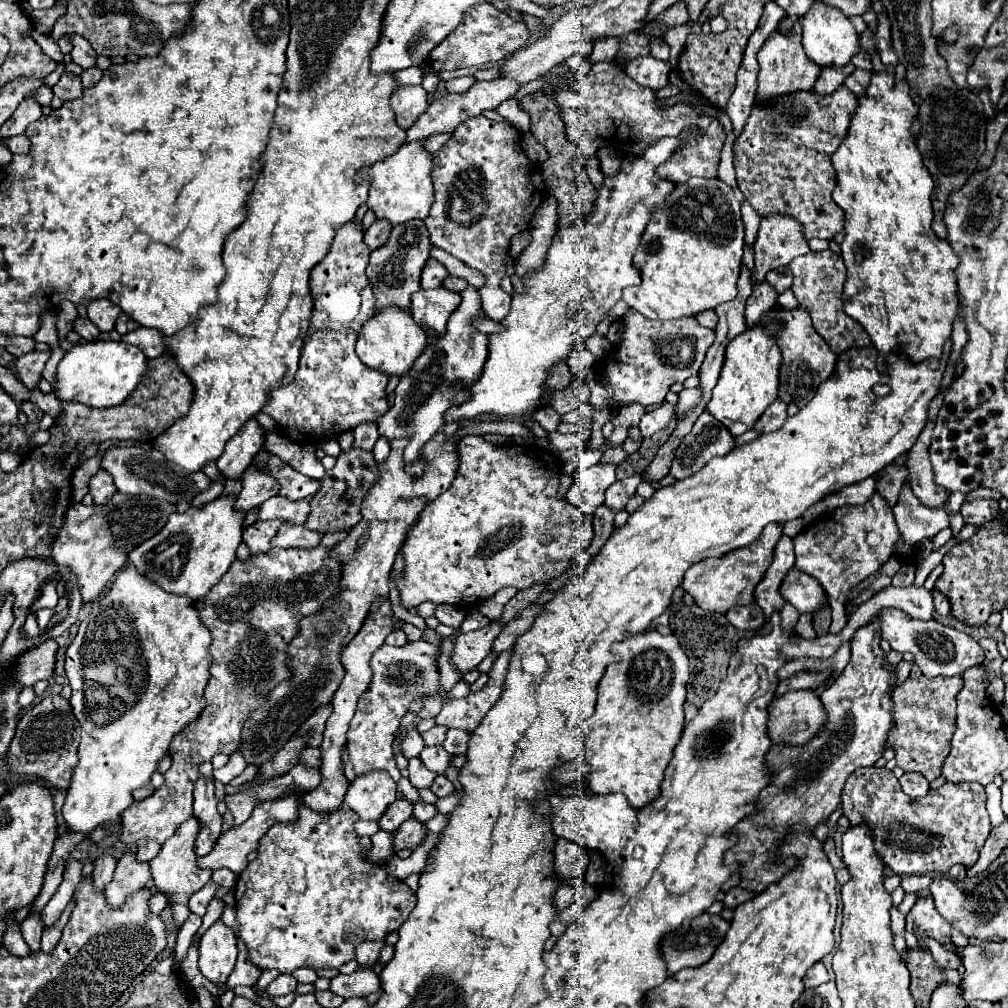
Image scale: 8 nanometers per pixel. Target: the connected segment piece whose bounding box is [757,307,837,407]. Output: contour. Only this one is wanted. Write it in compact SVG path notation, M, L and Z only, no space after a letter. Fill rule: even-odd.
M777 307L775 311L769 311L767 315L763 315L763 319L757 325L763 327L767 323L781 325L781 331L777 331L777 337L775 337L783 355L783 363L779 367L779 399L785 403L795 403L797 407L803 407L813 399L819 383L831 377L837 355L827 347L827 343L813 329L811 317L803 311L803 307L795 307L795 309Z

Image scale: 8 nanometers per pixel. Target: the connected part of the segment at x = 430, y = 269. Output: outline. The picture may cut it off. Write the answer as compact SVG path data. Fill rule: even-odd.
M429 259L425 269L423 269L423 275L421 275L421 287L423 289L433 289L433 287L441 287L443 279L447 277L447 269L437 261L437 259Z

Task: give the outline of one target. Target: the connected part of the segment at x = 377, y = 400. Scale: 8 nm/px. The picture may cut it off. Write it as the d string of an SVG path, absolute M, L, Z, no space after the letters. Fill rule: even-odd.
M357 219L341 225L331 251L311 271L309 289L313 297L313 317L307 339L303 341L295 381L271 391L267 407L261 409L273 417L281 429L300 429L308 433L309 439L323 433L339 435L341 431L351 431L359 423L377 421L389 409L385 391L389 377L367 369L355 353L361 325L375 313L375 297L365 275L371 249L365 245L363 235L363 223Z

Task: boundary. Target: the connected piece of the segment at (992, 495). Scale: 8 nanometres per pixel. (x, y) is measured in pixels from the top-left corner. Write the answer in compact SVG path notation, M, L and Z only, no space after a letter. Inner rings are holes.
M979 487L977 491L973 491L973 493L969 493L969 495L967 495L966 501L972 501L979 498L1000 500L1001 497L1002 495L1000 492L994 489Z

